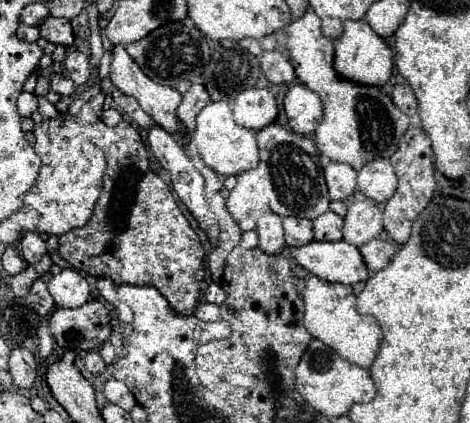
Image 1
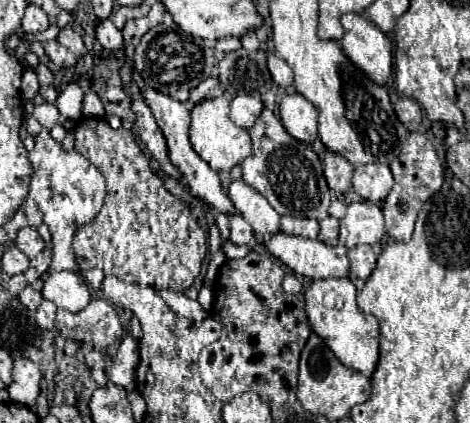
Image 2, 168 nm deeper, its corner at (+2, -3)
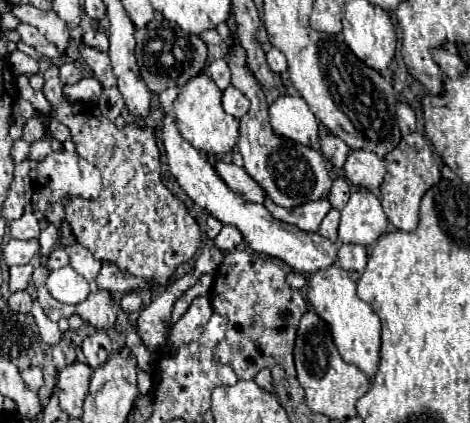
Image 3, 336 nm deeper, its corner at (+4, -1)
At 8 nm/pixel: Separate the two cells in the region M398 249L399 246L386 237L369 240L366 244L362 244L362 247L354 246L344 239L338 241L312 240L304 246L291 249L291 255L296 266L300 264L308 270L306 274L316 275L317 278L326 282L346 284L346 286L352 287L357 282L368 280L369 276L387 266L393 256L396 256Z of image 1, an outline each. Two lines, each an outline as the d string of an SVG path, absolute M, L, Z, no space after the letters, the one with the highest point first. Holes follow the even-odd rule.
M386 237L374 238L362 244L362 256L365 258L370 275L387 266L393 256L396 256L398 249L399 246Z
M312 240L291 249L296 266L304 266L306 274L316 275L326 282L353 286L368 280L370 271L362 256L361 247L347 240Z

